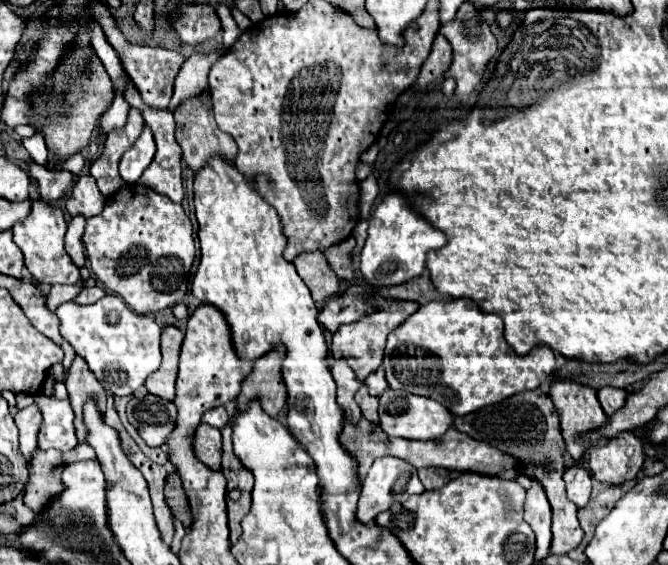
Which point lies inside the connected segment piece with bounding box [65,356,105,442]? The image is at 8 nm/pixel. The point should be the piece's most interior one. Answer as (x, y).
(81, 385)

